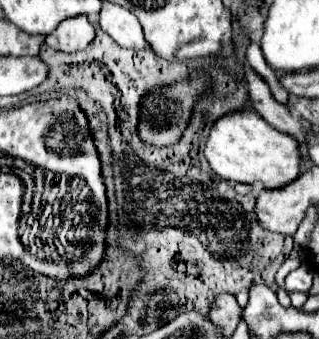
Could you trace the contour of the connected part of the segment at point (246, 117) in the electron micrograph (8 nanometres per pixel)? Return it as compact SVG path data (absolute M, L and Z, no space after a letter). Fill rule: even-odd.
M237 111L221 117L211 129L205 157L211 163L211 169L223 179L247 185L263 183L263 187L269 191L283 189L301 173L301 153L297 139L273 129L259 113Z

